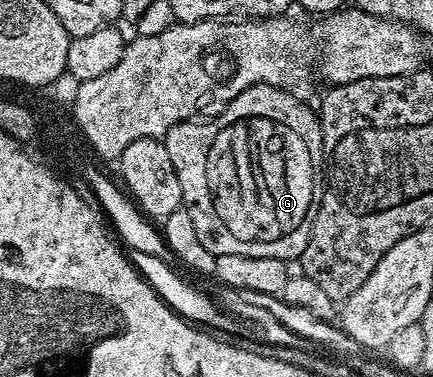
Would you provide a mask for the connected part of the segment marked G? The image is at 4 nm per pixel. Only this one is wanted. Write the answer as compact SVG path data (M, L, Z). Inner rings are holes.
M251 85L215 117L183 121L163 137L182 183L183 208L194 219L202 247L215 257L254 255L288 261L302 255L326 162L320 118L296 95L273 85Z

